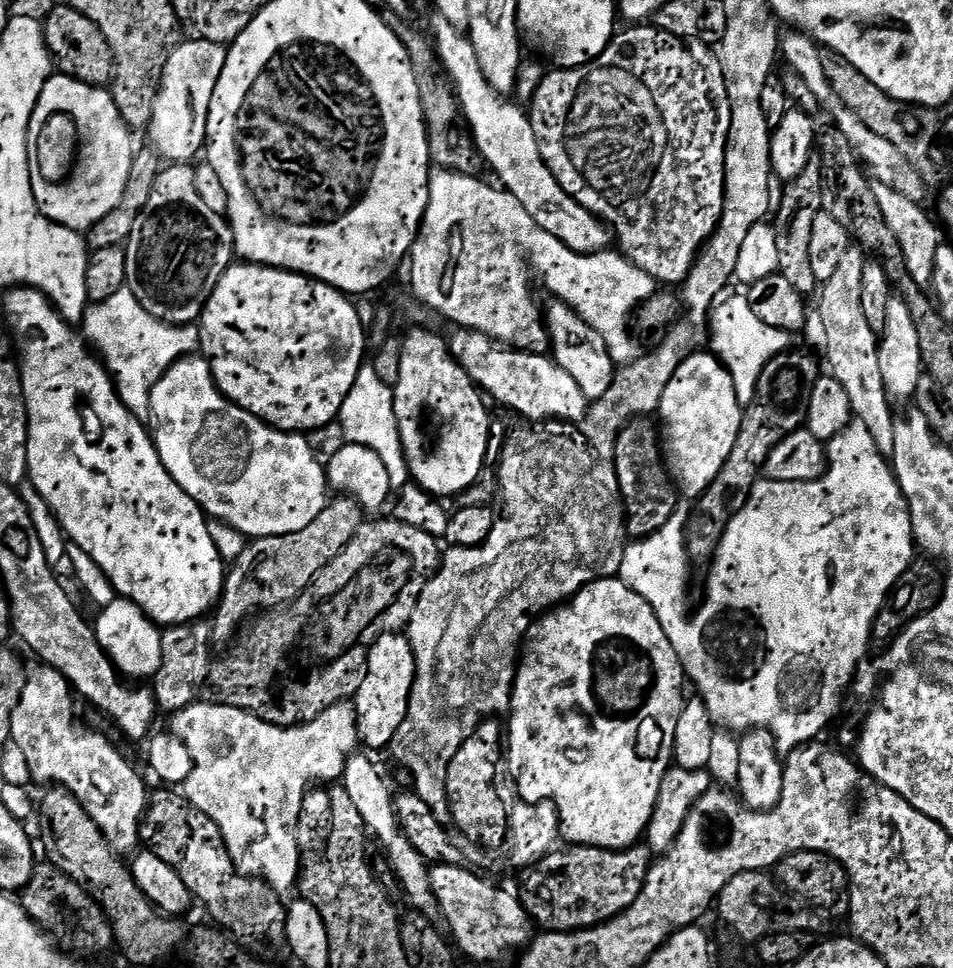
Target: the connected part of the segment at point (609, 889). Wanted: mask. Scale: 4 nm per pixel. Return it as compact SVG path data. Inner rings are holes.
M564 846L561 852L552 852L535 861L523 881L528 888L528 897L522 903L533 921L549 932L577 932L604 924L625 912L634 898L638 898L648 877L648 856L649 849L644 846L619 850Z

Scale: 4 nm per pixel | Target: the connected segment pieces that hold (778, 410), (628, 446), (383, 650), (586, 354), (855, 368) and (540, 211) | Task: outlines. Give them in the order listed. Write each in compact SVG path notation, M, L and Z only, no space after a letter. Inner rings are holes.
M787 350L774 357L762 370L754 390L753 401L744 408L742 426L738 430L738 439L734 442L734 450L730 450L730 458L726 458L726 466L718 470L718 478L695 501L696 517L686 524L686 547L689 561L711 561L716 555L720 539L724 537L726 526L746 506L748 496L752 492L758 477L761 475L770 450L782 442L790 434L805 427L808 418L808 403L817 380L822 375L822 364L804 352Z
M641 418L639 420L632 420L621 430L620 437L616 443L616 473L618 474L620 493L624 499L624 518L626 521L626 532L629 537L643 538L654 534L672 516L677 515L676 500L678 501L678 489L673 484L664 463L661 433L651 419Z
M386 632L368 651L368 666L362 686L354 697L358 734L368 748L387 749L407 713L408 698L416 681L416 659L407 635Z
M552 302L548 312L546 308L546 327L550 341L550 352L556 361L556 365L578 386L582 386L582 394L591 402L602 398L606 390L610 390L610 382L614 375L614 361L608 353L606 342L598 330L591 328L579 314L563 302Z
M850 246L845 257L841 259L841 265L834 270L834 275L826 280L821 287L819 296L820 304L816 311L825 324L826 342L824 354L826 354L826 368L846 390L846 398L850 398L852 415L855 419L870 430L878 450L886 458L891 457L894 450L894 426L896 420L892 416L893 401L886 390L886 382L882 382L882 370L879 368L878 334L867 325L866 314L862 305L862 270L866 263L863 249L858 246Z
M441 23L439 27L434 35L436 55L440 57L445 73L456 90L463 119L476 141L477 153L487 167L489 164L496 171L503 191L518 198L536 225L546 230L546 234L554 234L554 238L558 238L558 242L570 250L605 251L609 247L609 229L593 212L586 210L573 196L564 193L552 171L544 165L529 113L525 109L523 112L519 103L506 104L505 99L492 89L490 82L486 82L486 74L482 74L482 66L478 66L478 54L474 54L471 40L446 23Z

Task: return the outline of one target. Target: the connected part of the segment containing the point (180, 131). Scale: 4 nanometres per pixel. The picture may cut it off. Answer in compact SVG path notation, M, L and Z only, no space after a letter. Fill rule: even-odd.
M185 39L183 42L176 45L174 54L170 54L170 62L166 62L166 70L162 74L162 82L158 90L158 98L154 102L154 114L152 121L148 123L146 135L149 136L151 147L156 149L156 153L168 162L192 162L197 159L196 155L205 151L208 143L208 119L210 118L210 98L214 98L214 86L218 86L218 78L222 78L222 66L226 66L226 58L228 57L228 48L222 44L215 44L214 42L206 42L205 40L189 40Z

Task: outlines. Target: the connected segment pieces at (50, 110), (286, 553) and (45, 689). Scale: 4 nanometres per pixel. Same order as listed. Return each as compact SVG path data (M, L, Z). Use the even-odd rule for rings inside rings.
M54 74L46 82L38 98L38 106L34 106L34 114L30 118L29 153L38 146L38 134L52 116L68 116L76 124L76 166L72 169L72 175L63 184L46 182L46 178L42 178L42 173L33 166L30 170L30 182L34 198L38 202L40 212L46 218L84 234L98 222L102 222L102 218L106 218L106 214L110 214L110 210L114 210L118 202L122 202L134 155L133 133L122 114L118 114L118 106L107 87L84 84L75 76Z
M332 498L322 510L322 514L318 514L318 518L310 522L310 526L294 530L294 534L261 536L253 539L227 569L224 593L220 595L220 602L216 605L210 620L213 645L227 645L237 635L241 625L257 610L283 608L298 599L313 578L330 561L338 558L338 554L344 552L344 547L348 545L350 538L354 538L354 534L365 520L365 513L356 501Z
M40 666L37 672L29 671L24 693L12 711L11 743L24 747L33 781L37 785L70 790L94 822L98 822L117 852L135 853L142 833L142 821L150 803L150 788L144 785L135 766L114 745L108 744L102 733L87 728L76 717L75 699L72 685L58 670Z

